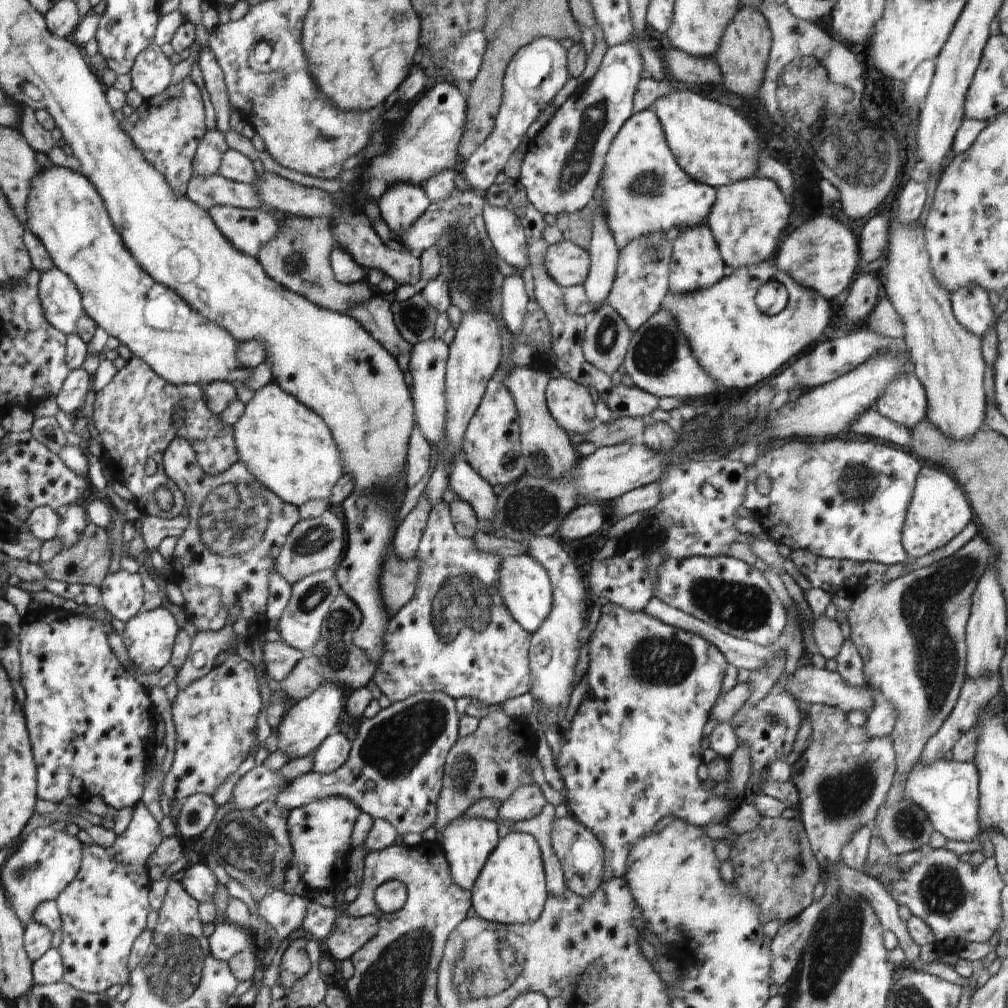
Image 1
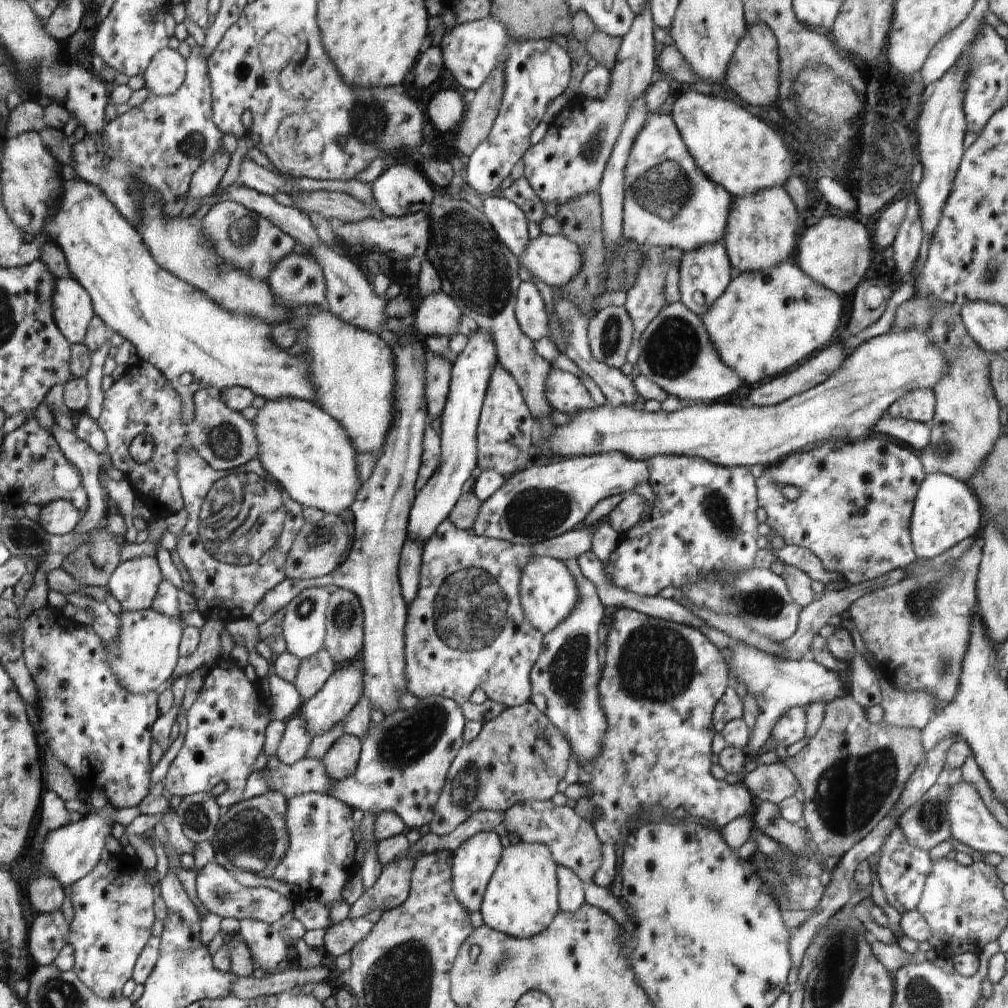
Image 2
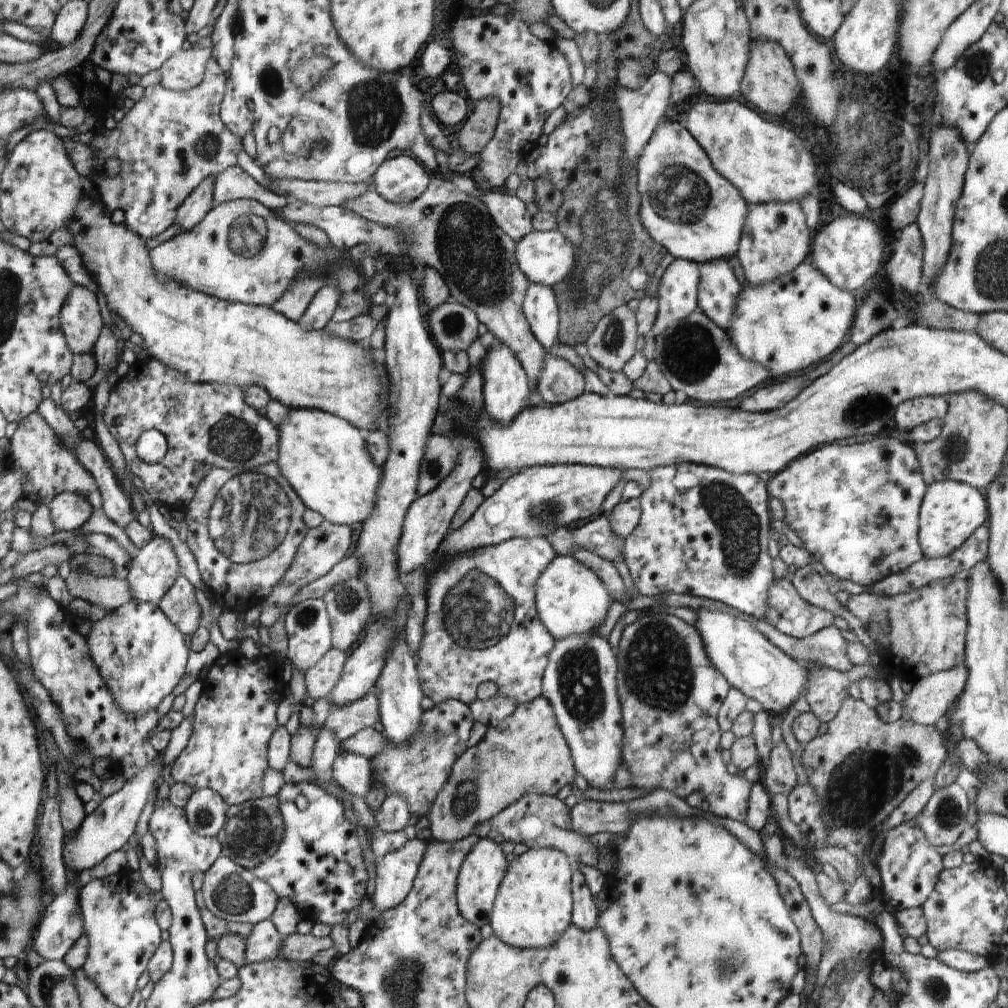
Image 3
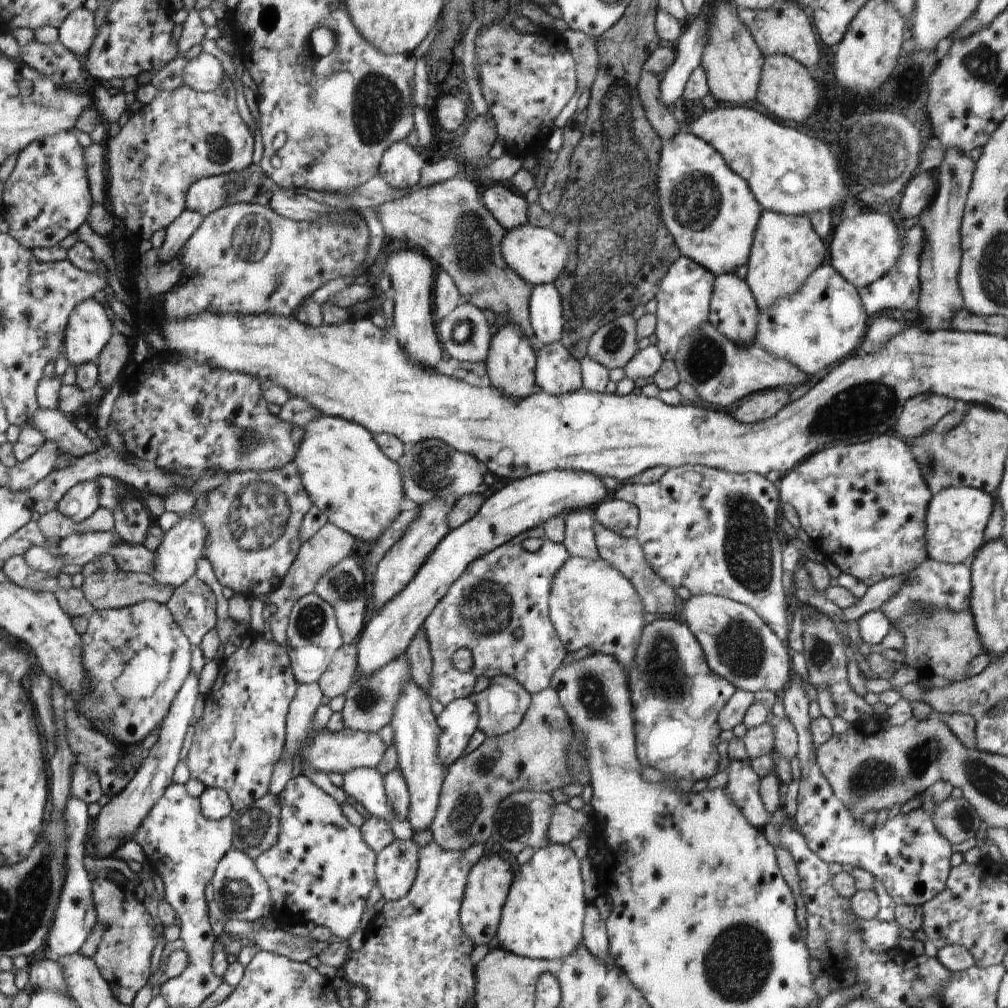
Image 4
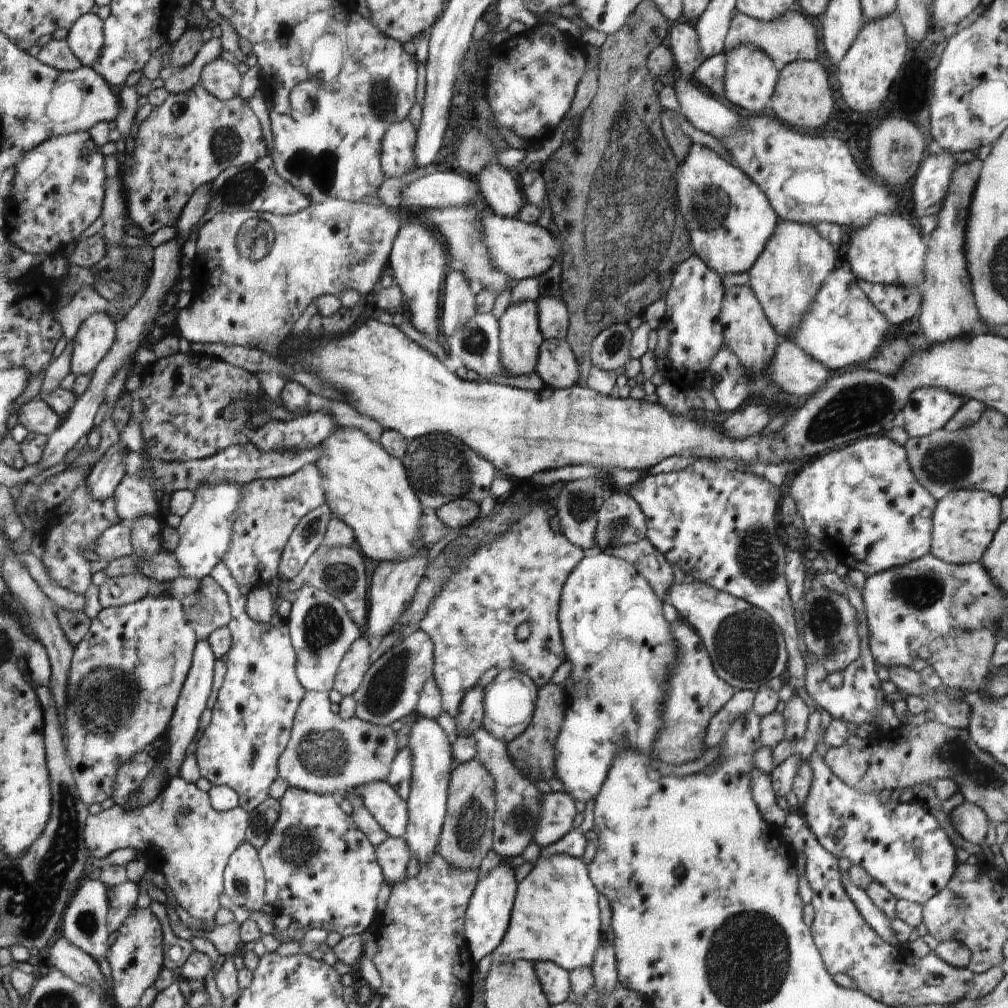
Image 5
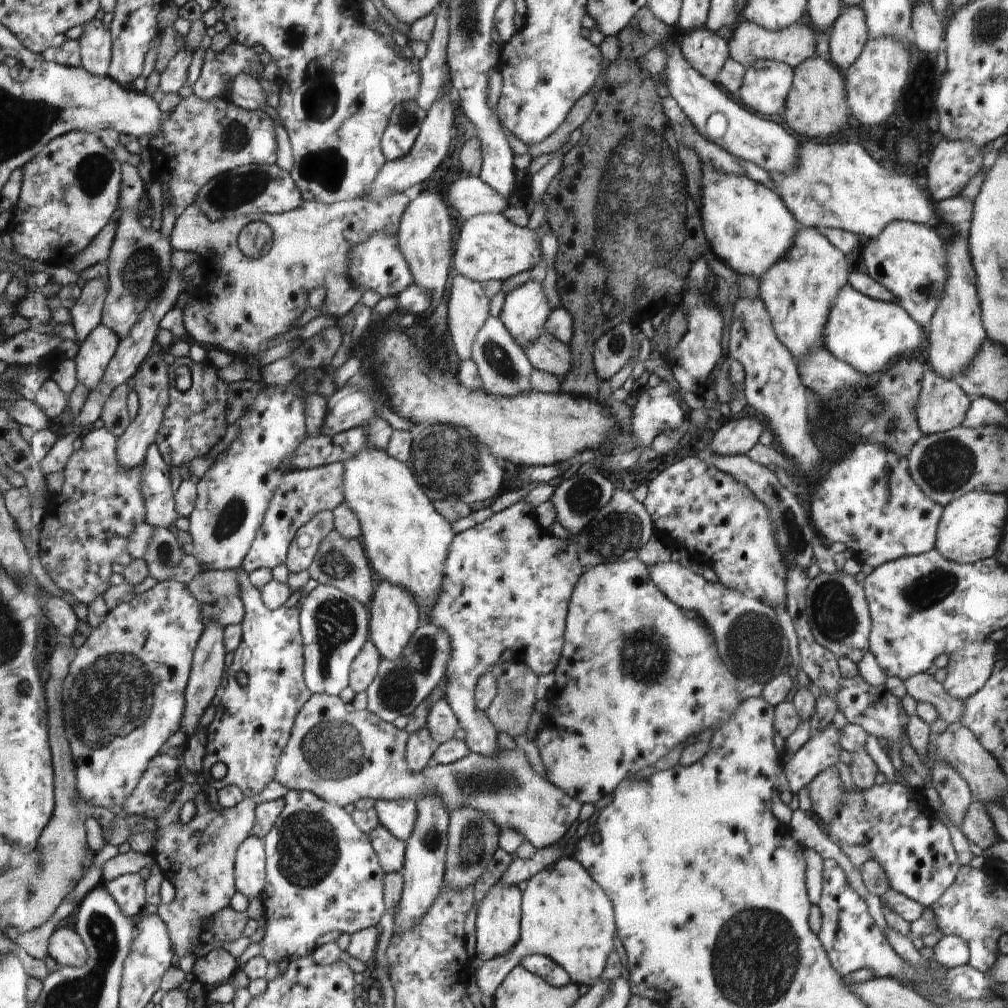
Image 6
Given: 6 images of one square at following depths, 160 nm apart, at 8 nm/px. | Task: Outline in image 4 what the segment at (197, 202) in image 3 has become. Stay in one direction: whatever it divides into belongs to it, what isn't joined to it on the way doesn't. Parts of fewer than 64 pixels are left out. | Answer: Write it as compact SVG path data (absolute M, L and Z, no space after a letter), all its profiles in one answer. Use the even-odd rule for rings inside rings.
M186 208L180 217L166 230L166 237L157 251L161 264L166 264L180 254L185 242L193 236L202 224L203 214Z

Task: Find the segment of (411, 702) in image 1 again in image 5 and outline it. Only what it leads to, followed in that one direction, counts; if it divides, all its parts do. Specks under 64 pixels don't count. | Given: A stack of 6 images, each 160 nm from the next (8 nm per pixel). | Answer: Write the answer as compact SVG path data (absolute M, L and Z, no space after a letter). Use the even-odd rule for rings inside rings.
M474 686L464 700L461 713L456 719L459 736L467 736L481 729L484 719L485 691L481 686Z

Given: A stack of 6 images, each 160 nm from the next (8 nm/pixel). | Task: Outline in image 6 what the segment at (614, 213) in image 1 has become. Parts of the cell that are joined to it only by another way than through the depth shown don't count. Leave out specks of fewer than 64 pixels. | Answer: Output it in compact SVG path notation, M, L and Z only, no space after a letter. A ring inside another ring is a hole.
M701 160L700 200L697 202L704 226L705 234L713 243L713 254L736 274L752 275L759 278L770 266L776 264L792 249L800 225L792 211L788 210L781 196L758 181L753 181L746 175L720 172L714 165Z

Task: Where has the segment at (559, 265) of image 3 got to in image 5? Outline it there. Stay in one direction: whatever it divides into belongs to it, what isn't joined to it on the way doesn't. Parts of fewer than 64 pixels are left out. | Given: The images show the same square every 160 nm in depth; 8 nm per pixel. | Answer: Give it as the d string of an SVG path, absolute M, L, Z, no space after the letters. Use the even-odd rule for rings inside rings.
M485 210L482 214L482 242L489 248L494 266L509 279L523 280L540 277L560 255L560 240L556 240L548 230L538 223L530 224L516 218L502 218Z

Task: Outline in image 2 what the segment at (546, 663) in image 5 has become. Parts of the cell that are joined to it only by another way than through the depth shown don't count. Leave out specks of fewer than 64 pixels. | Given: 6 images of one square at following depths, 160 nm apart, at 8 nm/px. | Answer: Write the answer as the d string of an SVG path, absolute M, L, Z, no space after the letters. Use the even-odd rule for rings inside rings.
M448 518L439 527L437 534L430 538L426 544L423 544L420 584L418 584L416 598L414 598L412 604L408 604L410 606L410 630L406 630L406 646L410 646L410 654L406 654L406 658L410 658L410 692L416 698L424 699L435 695L453 699L454 702L463 706L476 688L482 688L489 700L507 708L514 707L516 704L524 705L524 702L530 698L530 672L533 672L533 668L536 666L545 646L545 635L541 634L533 626L533 623L526 618L524 608L522 608L522 600L520 600L520 578L522 578L524 566L528 566L528 562L534 558L532 549L532 545L527 546L526 544L513 544L498 539L482 538L482 536L475 535L471 531L458 530Z

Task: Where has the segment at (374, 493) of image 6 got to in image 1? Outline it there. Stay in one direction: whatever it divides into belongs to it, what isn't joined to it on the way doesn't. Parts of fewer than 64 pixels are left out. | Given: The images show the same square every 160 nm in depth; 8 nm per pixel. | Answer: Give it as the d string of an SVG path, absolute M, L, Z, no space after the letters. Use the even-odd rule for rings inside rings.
M270 382L255 390L253 397L245 404L244 413L232 426L234 440L240 462L256 480L271 490L278 498L300 508L306 501L325 500L332 503L332 490L337 482L345 476L343 460L334 442L332 433L325 420L312 409L304 406L294 395L287 393L276 382Z

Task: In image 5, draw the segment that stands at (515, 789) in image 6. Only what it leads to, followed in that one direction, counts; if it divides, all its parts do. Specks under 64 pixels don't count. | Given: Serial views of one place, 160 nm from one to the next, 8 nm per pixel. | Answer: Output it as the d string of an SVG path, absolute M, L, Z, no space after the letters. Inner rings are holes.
M310 691L305 694L293 722L292 738L280 758L280 777L289 787L313 791L315 794L344 796L348 790L368 786L370 782L386 782L392 772L398 751L397 734L389 726L377 726L360 718L341 718L330 710L329 692ZM565 792L542 793L540 798L540 816L532 842L540 848L561 841L574 828L576 808L574 800Z

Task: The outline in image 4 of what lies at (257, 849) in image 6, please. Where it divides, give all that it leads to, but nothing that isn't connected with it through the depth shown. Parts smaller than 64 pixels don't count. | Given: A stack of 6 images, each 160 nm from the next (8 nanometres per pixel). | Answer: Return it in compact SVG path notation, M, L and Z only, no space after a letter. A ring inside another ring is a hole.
M232 850L222 857L222 866L218 867L218 878L212 878L214 889L214 902L229 919L248 921L253 923L261 918L267 918L272 914L273 901L269 891L269 883L266 882L261 871L257 869L256 862L244 851Z

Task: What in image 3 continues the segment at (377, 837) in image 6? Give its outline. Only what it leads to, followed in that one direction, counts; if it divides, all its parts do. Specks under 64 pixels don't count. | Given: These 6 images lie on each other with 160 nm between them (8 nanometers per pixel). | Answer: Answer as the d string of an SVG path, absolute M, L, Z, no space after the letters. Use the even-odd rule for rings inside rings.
M420 839L407 841L404 846L376 861L376 886L370 902L376 910L396 908L412 892L420 860L425 858L426 844Z

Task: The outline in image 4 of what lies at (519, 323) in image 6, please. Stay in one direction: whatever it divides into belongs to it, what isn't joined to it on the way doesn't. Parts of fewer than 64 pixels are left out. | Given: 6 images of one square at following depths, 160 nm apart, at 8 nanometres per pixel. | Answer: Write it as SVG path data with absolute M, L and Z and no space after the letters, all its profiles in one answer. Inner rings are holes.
M504 324L491 338L490 348L484 360L489 384L515 399L529 397L536 386L537 356L534 346L517 325Z

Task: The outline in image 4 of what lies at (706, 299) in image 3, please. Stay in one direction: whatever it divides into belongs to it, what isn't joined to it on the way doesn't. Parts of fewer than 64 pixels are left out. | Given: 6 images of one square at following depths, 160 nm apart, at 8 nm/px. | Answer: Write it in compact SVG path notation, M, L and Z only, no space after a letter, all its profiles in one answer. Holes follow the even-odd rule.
M735 272L716 276L708 322L733 343L746 346L755 342L755 330L760 326L760 310L749 283L738 278Z

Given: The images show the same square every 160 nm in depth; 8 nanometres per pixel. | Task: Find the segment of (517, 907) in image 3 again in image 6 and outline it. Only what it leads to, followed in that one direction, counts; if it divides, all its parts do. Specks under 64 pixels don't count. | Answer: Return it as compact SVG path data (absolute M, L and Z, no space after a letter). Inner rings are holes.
M573 856L558 859L550 868L543 868L526 882L527 886L522 898L522 914L520 926L520 940L516 946L510 949L504 956L496 957L484 962L476 971L476 981L481 997L490 1002L498 988L509 976L509 972L516 965L521 964L524 957L541 954L556 961L568 973L569 977L577 985L592 986L594 980L602 974L606 966L608 952L612 950L612 936L614 936L615 912L612 912L612 903L606 893L592 875Z

